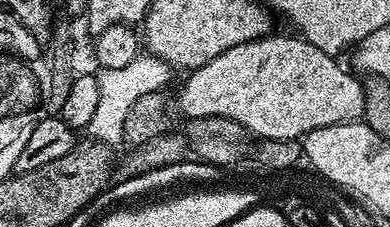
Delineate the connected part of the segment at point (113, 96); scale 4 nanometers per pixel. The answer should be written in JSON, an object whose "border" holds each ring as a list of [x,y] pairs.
{"border":[[[139,54],[132,62],[128,62],[128,66],[120,66],[120,70],[101,69],[97,73],[98,101],[96,111],[92,113],[89,135],[102,144],[117,146],[118,143],[123,143],[128,114],[131,113],[132,106],[136,106],[136,102],[144,94],[162,92],[170,80],[170,75],[172,75],[170,65],[149,54]]]}

